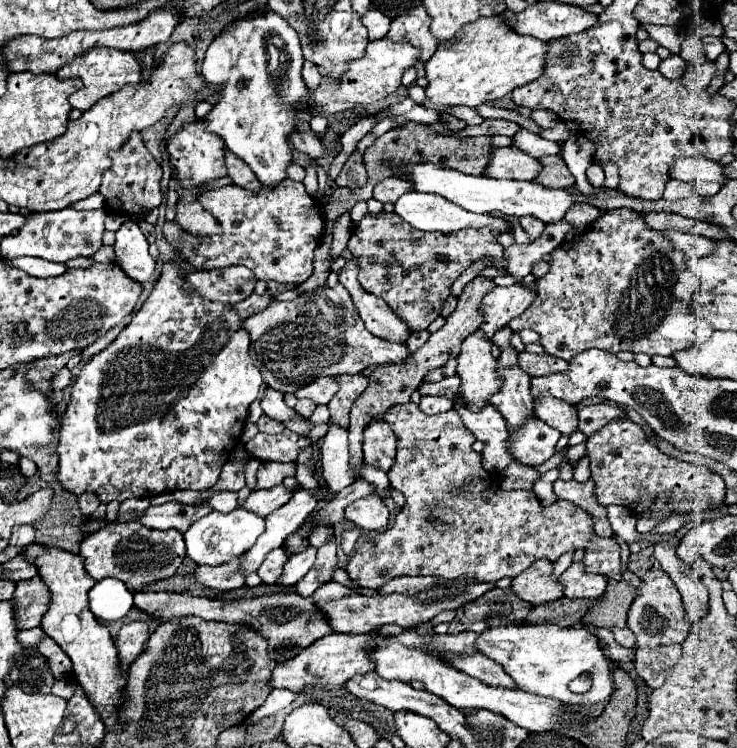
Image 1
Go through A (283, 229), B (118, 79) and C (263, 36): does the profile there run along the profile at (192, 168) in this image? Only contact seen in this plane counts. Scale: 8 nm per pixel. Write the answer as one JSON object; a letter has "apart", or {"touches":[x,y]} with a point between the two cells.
{"A":{"touches":[212,215]},"B":"apart","C":{"touches":[215,133]}}

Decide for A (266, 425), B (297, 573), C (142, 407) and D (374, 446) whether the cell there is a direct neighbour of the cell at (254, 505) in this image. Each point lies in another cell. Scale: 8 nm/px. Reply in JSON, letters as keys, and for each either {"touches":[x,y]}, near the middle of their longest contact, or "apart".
{"A":"apart","B":"apart","C":"apart","D":"apart"}

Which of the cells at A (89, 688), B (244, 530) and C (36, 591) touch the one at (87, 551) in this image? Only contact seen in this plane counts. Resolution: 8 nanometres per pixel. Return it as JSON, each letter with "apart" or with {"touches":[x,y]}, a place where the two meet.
{"A":{"touches":[85,568]},"B":{"touches":[184,544]},"C":"apart"}

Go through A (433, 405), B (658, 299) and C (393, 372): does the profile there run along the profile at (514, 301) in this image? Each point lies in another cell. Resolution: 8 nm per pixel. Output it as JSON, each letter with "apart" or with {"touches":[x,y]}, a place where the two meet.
{"A":"apart","B":{"touches":[524,310]},"C":{"touches":[480,311]}}

